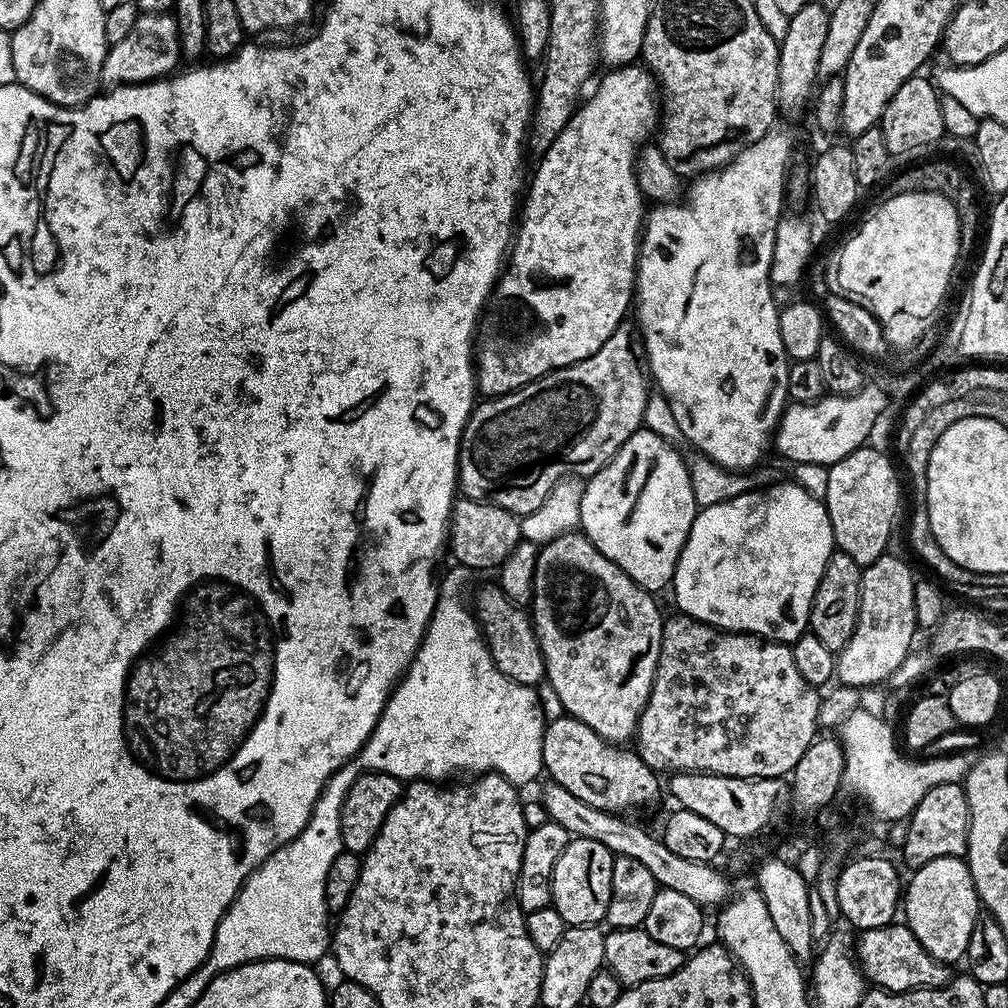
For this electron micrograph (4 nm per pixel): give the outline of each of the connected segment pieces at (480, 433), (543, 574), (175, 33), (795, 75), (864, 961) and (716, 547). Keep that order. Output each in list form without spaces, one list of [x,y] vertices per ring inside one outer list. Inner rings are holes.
[[[621,326],[617,328],[614,334],[610,334],[610,338],[606,338],[606,342],[602,342],[602,346],[590,358],[586,358],[577,364],[571,364],[568,368],[556,368],[553,372],[547,372],[545,376],[540,376],[534,382],[530,382],[514,392],[507,392],[504,396],[494,396],[485,399],[483,401],[485,404],[477,403],[473,407],[472,414],[466,422],[464,433],[460,439],[459,491],[467,499],[493,504],[502,510],[513,512],[514,515],[521,517],[530,514],[534,510],[538,510],[538,506],[542,506],[542,502],[546,502],[546,498],[554,490],[554,486],[558,481],[571,476],[587,478],[594,475],[602,466],[606,466],[608,460],[614,458],[616,451],[626,442],[626,438],[630,438],[635,432],[641,431],[644,423],[644,411],[646,410],[646,402],[650,395],[650,384],[646,379],[646,372],[642,367],[641,361],[640,364],[636,361],[636,352],[638,356],[637,345],[636,348],[632,345],[631,330],[628,329],[628,326]]]
[[[583,531],[567,532],[550,542],[539,545],[536,553],[536,565],[534,566],[530,615],[532,624],[536,627],[536,637],[540,643],[540,649],[544,655],[546,682],[552,687],[554,694],[558,694],[558,698],[562,702],[567,715],[573,716],[576,720],[586,722],[586,726],[590,726],[590,730],[594,730],[603,740],[610,740],[617,746],[623,745],[635,737],[636,727],[640,721],[640,712],[650,698],[652,683],[656,677],[656,667],[660,657],[660,643],[662,642],[662,630],[664,629],[665,621],[665,617],[663,615],[660,616],[660,608],[656,605],[656,599],[657,597],[649,592],[648,589],[634,583],[617,564],[610,562],[610,558],[606,558],[606,554],[599,552],[590,543]]]
[[[145,12],[140,15],[138,22],[134,22],[130,34],[126,34],[122,42],[110,45],[106,62],[102,62],[100,83],[104,86],[119,86],[163,80],[181,67],[180,60],[180,27],[175,15],[172,12]]]
[[[816,2],[802,6],[788,17],[786,36],[778,41],[778,82],[776,83],[776,106],[781,117],[796,116],[804,107],[809,107],[818,84],[818,58],[822,58],[822,46],[826,42],[826,26],[829,9]]]
[[[893,922],[881,928],[865,928],[859,933],[860,944],[855,945],[860,971],[877,989],[886,992],[913,992],[915,988],[941,988],[953,979],[954,972],[949,965],[940,960],[933,960],[930,954],[914,938],[908,925]]]
[[[773,482],[763,490],[753,490],[746,494],[738,494],[738,498],[730,498],[726,502],[718,502],[709,508],[701,508],[696,513],[690,526],[690,534],[686,538],[684,548],[676,563],[676,572],[672,576],[671,591],[676,591],[676,604],[683,615],[701,620],[724,632],[746,632],[749,636],[763,636],[765,640],[777,640],[780,644],[791,646],[804,632],[809,631],[808,619],[812,609],[814,590],[818,590],[818,582],[822,578],[822,570],[826,570],[826,562],[834,551],[832,527],[828,517],[828,507],[823,500],[814,498],[814,494],[806,494],[802,486],[795,482]]]

